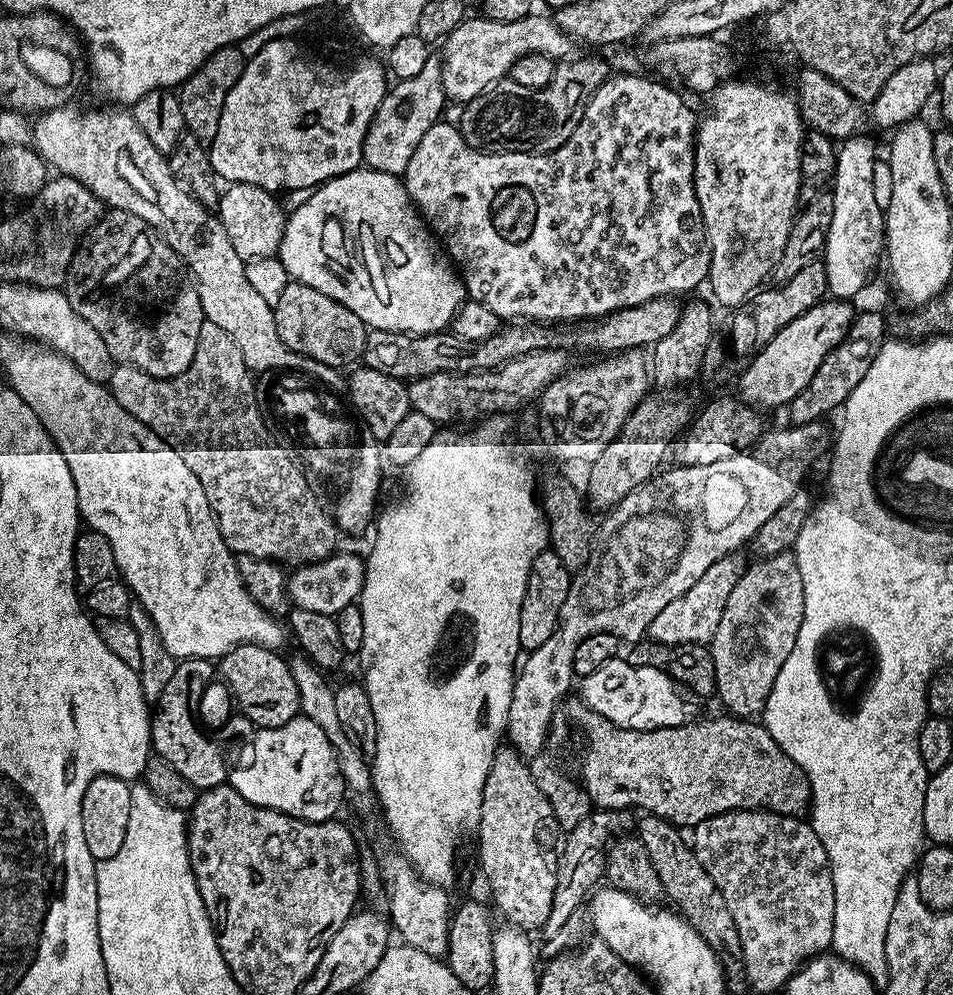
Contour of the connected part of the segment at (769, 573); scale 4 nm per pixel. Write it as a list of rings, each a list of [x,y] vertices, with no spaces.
[[[791,551],[752,563],[740,576],[708,646],[714,658],[716,696],[731,715],[752,718],[759,715],[783,662],[790,656],[805,614],[805,591],[801,570]]]

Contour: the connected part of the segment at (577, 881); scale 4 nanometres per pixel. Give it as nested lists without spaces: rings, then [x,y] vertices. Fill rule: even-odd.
[[[594,810],[589,816],[582,818],[578,826],[567,829],[560,849],[560,862],[556,866],[554,902],[550,910],[550,918],[546,918],[543,926],[543,931],[548,936],[558,933],[558,930],[562,929],[562,926],[569,920],[570,914],[580,910],[589,893],[601,883],[599,880],[602,880],[605,875],[606,849],[614,838],[633,831],[632,816],[633,813],[628,810]],[[584,895],[586,895],[585,900]]]

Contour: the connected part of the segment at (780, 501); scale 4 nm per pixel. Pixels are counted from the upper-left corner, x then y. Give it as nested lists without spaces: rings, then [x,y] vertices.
[[[817,422],[787,426],[777,432],[768,430],[751,450],[722,458],[722,462],[689,468],[672,466],[669,472],[661,471],[626,494],[626,498],[622,498],[622,502],[618,502],[599,521],[596,537],[591,541],[590,556],[584,568],[572,577],[570,594],[566,594],[554,634],[550,634],[550,638],[546,638],[538,650],[523,657],[512,682],[506,740],[525,761],[531,762],[543,753],[540,751],[545,751],[554,710],[569,695],[568,687],[574,684],[572,663],[578,642],[582,642],[582,638],[590,638],[590,634],[603,632],[614,634],[624,642],[639,641],[647,633],[650,622],[654,622],[655,616],[667,604],[686,594],[686,590],[690,590],[690,586],[694,586],[694,582],[698,582],[698,578],[702,578],[702,574],[706,574],[706,570],[710,570],[718,558],[740,552],[743,544],[745,547],[754,533],[770,522],[770,517],[786,506],[795,492],[801,491],[803,484],[800,483],[816,456],[816,447],[824,436],[824,426]]]

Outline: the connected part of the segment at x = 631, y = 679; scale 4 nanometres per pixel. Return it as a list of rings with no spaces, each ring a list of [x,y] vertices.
[[[617,658],[606,662],[606,666],[598,666],[594,674],[583,676],[579,684],[578,694],[584,704],[620,728],[644,732],[650,729],[677,728],[687,723],[681,687],[672,677],[657,668],[636,668],[626,658]]]

